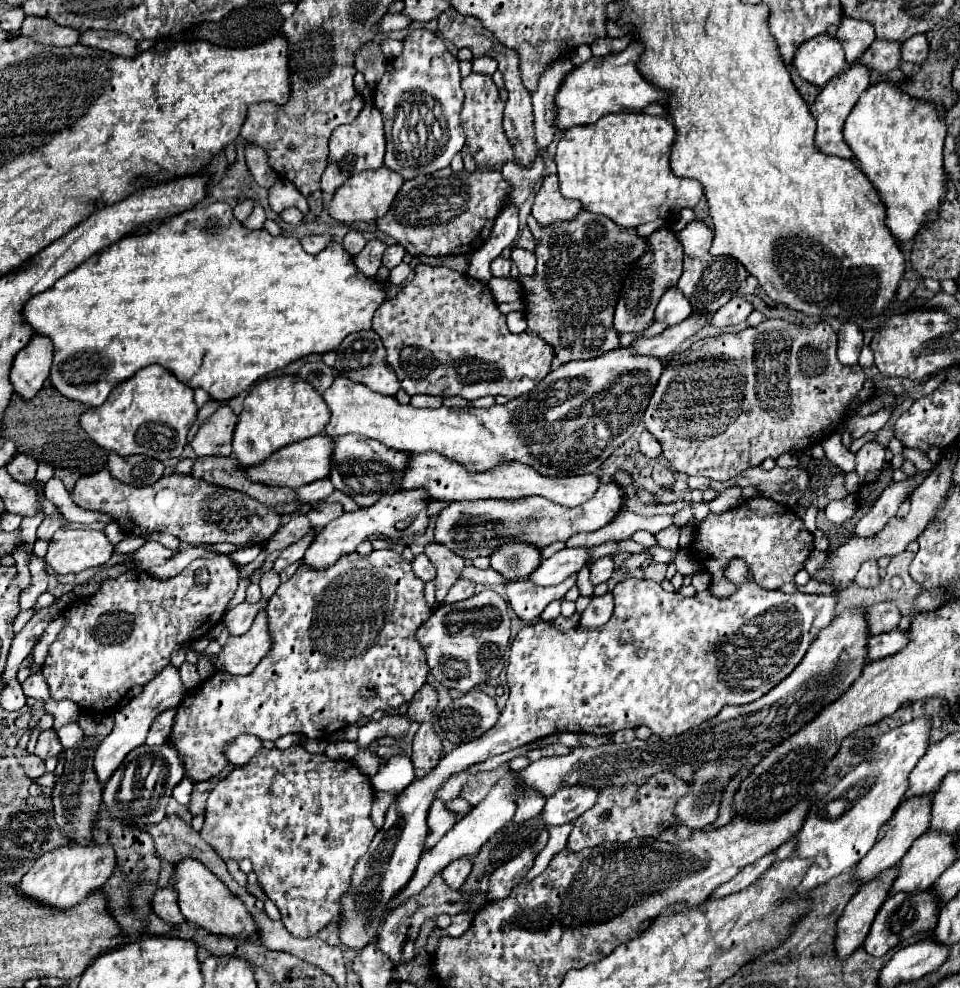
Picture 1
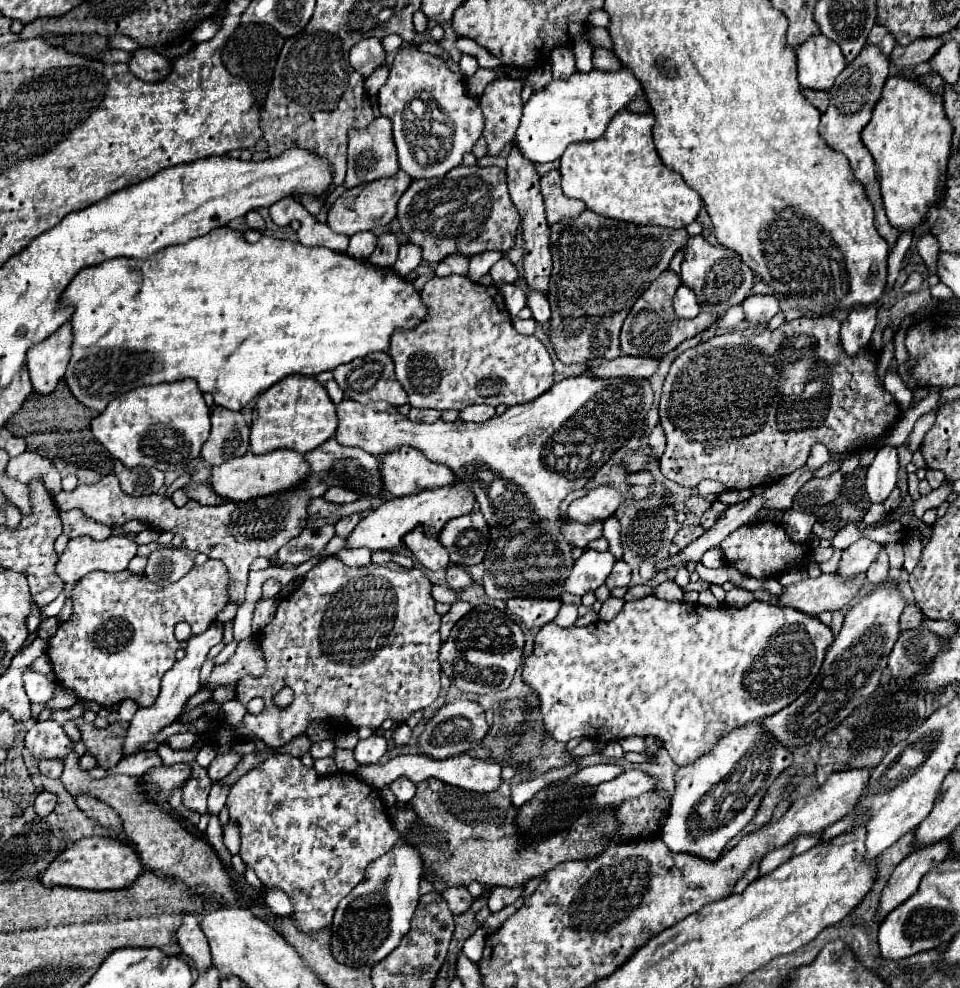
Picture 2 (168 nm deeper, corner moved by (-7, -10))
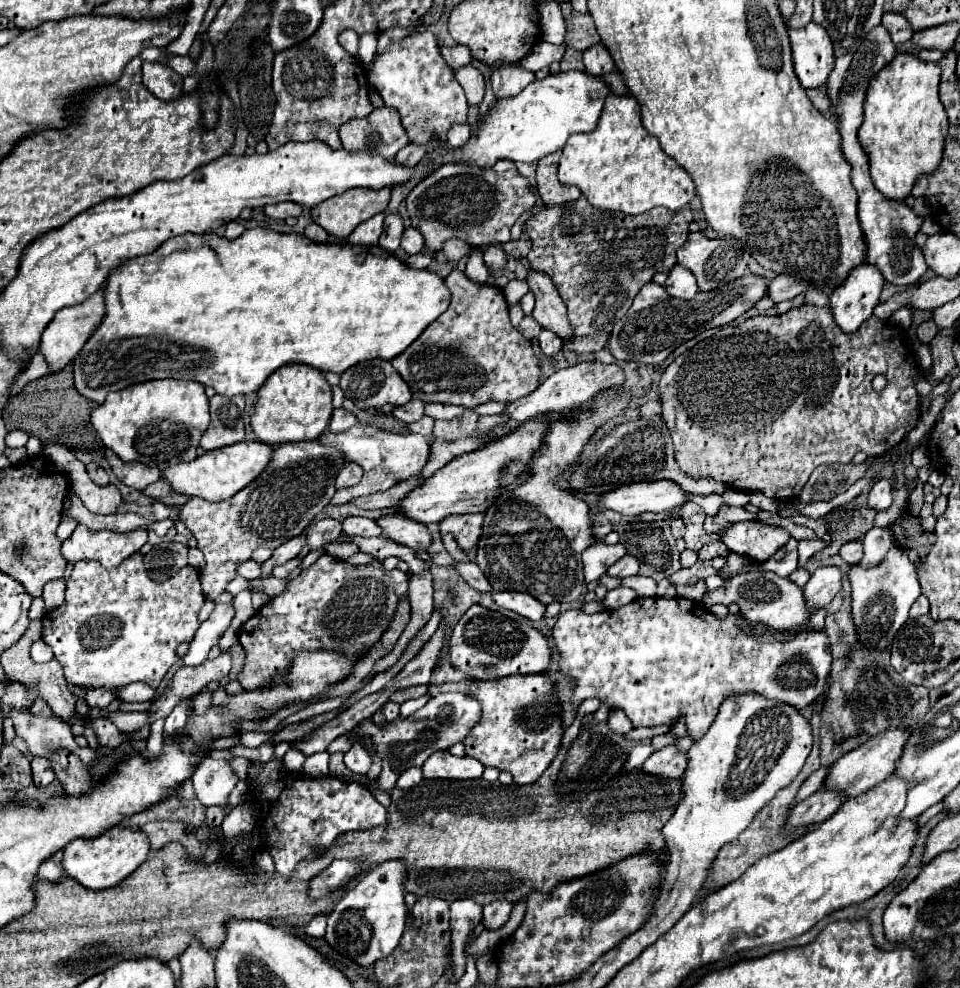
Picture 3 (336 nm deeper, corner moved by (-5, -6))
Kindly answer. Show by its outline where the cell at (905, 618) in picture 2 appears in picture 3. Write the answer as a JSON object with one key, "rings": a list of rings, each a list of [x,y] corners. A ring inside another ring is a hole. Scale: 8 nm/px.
{"rings":[[[920,595],[916,601],[914,601],[914,605],[912,605],[912,609],[910,609],[910,617],[918,617],[918,615],[926,615],[930,611],[930,605],[928,605],[928,599],[924,597],[924,595]]]}

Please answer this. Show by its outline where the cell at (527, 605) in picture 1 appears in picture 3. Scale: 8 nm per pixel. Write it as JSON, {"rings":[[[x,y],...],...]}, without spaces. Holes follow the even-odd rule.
{"rings":[[[496,591],[492,593],[492,599],[496,601],[496,605],[504,609],[512,609],[530,621],[540,621],[546,611],[546,607],[538,599],[518,591]]]}

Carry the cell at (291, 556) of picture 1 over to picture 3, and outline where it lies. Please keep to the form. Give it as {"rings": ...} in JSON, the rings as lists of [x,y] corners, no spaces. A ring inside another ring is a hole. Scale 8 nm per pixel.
{"rings":[[[350,537],[350,539],[352,539],[352,543],[356,543],[360,547],[362,553],[368,553],[378,561],[384,561],[386,557],[398,557],[398,559],[406,561],[412,573],[420,573],[424,569],[424,565],[426,565],[424,561],[420,561],[416,557],[414,551],[410,551],[410,547],[400,545],[396,541],[390,541],[390,539],[384,539],[384,537],[370,537],[370,539]]]}

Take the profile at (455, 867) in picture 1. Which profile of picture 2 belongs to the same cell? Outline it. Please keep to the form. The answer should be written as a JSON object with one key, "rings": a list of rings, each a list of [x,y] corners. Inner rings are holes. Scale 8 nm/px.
{"rings":[[[448,887],[444,893],[442,893],[442,897],[446,899],[446,903],[450,905],[450,909],[452,909],[452,913],[454,915],[460,915],[460,913],[464,913],[466,909],[470,909],[470,905],[472,905],[472,901],[474,901],[474,897],[468,893],[468,889],[466,887]]]}

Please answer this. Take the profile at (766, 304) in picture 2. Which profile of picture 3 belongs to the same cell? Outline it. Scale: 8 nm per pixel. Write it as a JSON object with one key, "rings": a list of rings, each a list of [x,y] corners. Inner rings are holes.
{"rings":[[[778,275],[774,281],[770,281],[770,287],[768,287],[768,295],[780,303],[780,301],[786,301],[786,299],[794,299],[802,293],[808,291],[810,285],[806,285],[806,281],[798,281],[796,277],[790,277],[790,275]]]}

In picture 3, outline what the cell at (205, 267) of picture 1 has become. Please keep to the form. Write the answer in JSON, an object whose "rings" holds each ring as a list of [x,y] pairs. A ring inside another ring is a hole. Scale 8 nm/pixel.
{"rings":[[[254,227],[246,229],[238,239],[224,239],[216,235],[182,235],[166,241],[160,245],[154,253],[144,257],[134,257],[132,261],[122,263],[118,269],[112,271],[112,275],[106,281],[106,315],[94,333],[94,337],[88,339],[88,343],[82,347],[82,351],[74,359],[74,383],[76,389],[96,401],[104,403],[108,389],[120,391],[136,383],[144,383],[150,379],[190,379],[198,381],[202,385],[214,387],[216,393],[234,397],[234,395],[248,395],[262,387],[262,383],[272,375],[278,367],[286,363],[306,363],[310,367],[316,367],[320,371],[332,371],[332,373],[344,373],[352,365],[366,361],[366,359],[394,359],[400,355],[414,339],[420,337],[420,333],[436,321],[450,303],[450,291],[446,289],[444,279],[438,273],[432,273],[428,269],[414,269],[396,259],[392,253],[386,253],[378,245],[362,247],[362,245],[332,245],[332,243],[314,243],[306,235],[298,233],[278,233],[266,227]]]}

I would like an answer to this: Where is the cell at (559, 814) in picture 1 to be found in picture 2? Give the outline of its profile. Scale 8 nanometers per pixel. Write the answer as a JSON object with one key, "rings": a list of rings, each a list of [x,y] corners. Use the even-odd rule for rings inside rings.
{"rings":[[[638,769],[624,771],[622,777],[616,777],[612,781],[598,785],[592,795],[592,803],[596,809],[614,807],[620,801],[630,799],[630,797],[638,797],[646,791],[652,791],[654,787],[656,787],[656,779],[648,777],[646,773],[642,773]]]}

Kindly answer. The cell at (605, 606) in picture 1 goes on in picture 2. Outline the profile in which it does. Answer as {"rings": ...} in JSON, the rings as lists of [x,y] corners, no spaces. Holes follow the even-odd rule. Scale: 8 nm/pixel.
{"rings":[[[616,597],[606,599],[606,601],[602,603],[602,609],[600,609],[600,613],[598,613],[598,619],[600,619],[600,621],[610,621],[612,617],[616,617],[616,615],[620,613],[622,605],[624,605],[624,599],[616,599]]]}

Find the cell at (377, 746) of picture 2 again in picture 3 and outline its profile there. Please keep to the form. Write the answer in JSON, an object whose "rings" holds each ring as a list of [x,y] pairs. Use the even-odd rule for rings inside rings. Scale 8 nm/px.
{"rings":[[[362,743],[354,745],[348,753],[344,753],[344,765],[352,771],[352,773],[358,773],[358,775],[364,775],[368,769],[370,769],[370,755],[368,751],[362,747]]]}

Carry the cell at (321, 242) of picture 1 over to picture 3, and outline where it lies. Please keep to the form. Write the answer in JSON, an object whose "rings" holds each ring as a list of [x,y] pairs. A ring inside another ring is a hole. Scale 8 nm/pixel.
{"rings":[[[274,203],[274,205],[266,205],[264,213],[272,219],[288,219],[288,217],[298,217],[302,213],[302,205],[298,203]]]}

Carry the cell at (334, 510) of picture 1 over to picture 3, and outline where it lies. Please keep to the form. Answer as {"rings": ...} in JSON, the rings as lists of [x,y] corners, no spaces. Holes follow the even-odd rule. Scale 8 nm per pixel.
{"rings":[[[348,517],[342,521],[346,535],[360,535],[360,537],[380,537],[382,529],[366,517]]]}

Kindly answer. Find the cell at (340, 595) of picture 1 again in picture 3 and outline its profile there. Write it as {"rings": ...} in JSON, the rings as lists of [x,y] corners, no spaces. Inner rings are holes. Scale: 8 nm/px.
{"rings":[[[322,555],[314,565],[304,569],[296,579],[288,583],[284,593],[270,599],[262,609],[258,609],[246,625],[240,629],[240,643],[246,651],[246,663],[238,673],[240,685],[254,689],[288,667],[288,661],[298,649],[334,649],[334,651],[360,651],[372,647],[384,631],[390,627],[390,621],[396,613],[396,603],[402,595],[408,593],[408,575],[400,569],[386,571],[380,563],[370,565],[346,565],[340,559]]]}

